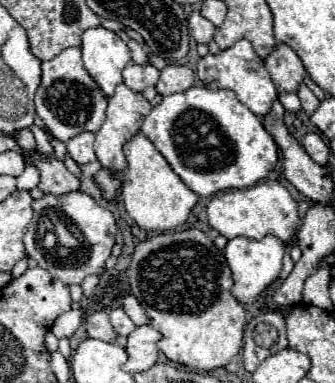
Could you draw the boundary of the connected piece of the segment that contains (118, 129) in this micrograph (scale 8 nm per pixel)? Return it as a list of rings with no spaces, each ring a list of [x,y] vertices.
[[[119,84],[115,94],[109,98],[109,106],[107,106],[107,120],[103,122],[103,126],[95,132],[95,154],[97,160],[111,170],[123,170],[125,168],[125,156],[123,156],[123,144],[141,130],[143,118],[151,112],[151,104],[147,102],[147,98],[141,92],[131,92],[125,84]]]

